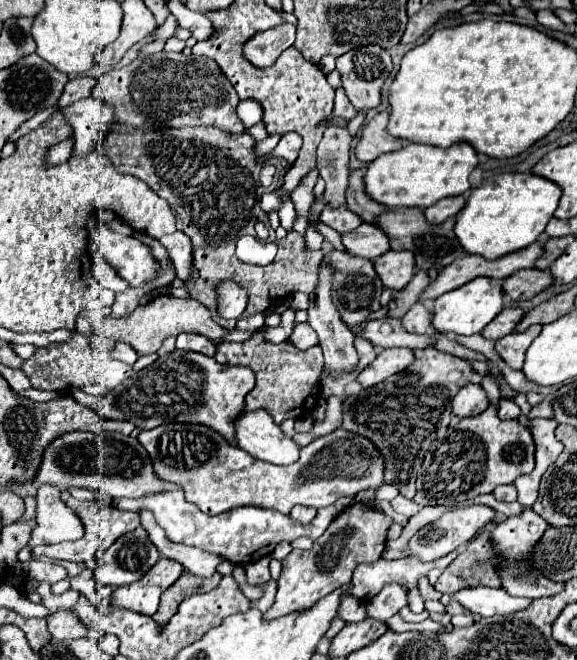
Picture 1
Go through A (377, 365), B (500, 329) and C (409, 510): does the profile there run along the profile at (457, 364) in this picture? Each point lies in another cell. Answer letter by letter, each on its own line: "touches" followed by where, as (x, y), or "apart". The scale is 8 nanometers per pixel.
A: touches (393, 374)
B: apart
C: touches (406, 496)

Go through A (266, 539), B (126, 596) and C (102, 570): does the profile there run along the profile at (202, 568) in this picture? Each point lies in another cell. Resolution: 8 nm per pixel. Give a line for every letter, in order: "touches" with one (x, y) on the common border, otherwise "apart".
A: touches (178, 542)
B: touches (174, 560)
C: touches (151, 540)

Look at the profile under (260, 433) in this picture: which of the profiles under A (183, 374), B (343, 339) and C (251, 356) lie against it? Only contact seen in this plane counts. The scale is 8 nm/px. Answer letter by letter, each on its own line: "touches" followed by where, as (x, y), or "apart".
A: touches (233, 425)
B: apart
C: touches (266, 411)

